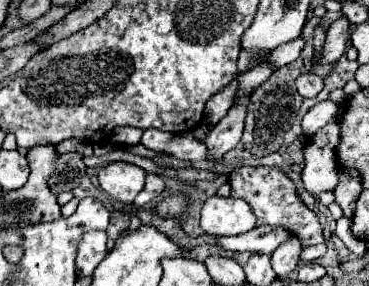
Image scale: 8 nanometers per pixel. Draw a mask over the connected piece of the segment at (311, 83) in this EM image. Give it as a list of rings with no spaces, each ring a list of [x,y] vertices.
[[[313,72],[311,74],[301,74],[297,78],[297,92],[303,96],[303,98],[315,98],[323,88],[323,80],[319,76],[315,76]]]

